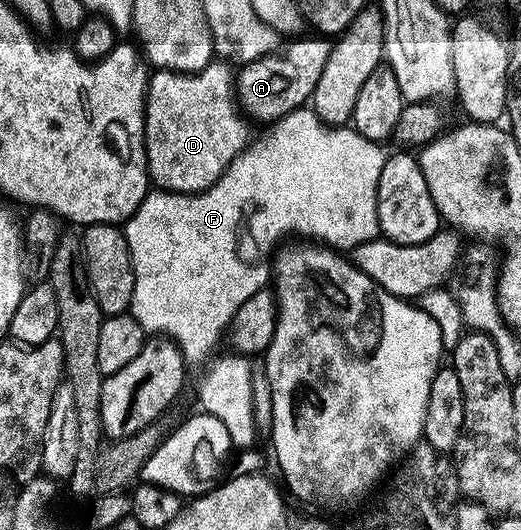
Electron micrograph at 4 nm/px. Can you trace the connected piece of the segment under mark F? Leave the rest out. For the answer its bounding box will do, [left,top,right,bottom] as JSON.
[123,106,387,365]

